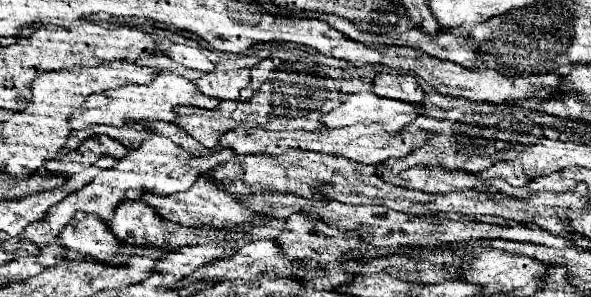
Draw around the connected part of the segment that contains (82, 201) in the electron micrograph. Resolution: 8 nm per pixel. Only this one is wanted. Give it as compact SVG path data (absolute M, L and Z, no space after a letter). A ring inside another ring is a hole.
M150 132L148 138L140 144L140 148L130 150L128 156L122 158L116 166L100 170L100 174L90 184L86 184L84 188L76 190L74 194L66 196L64 200L53 205L44 219L29 224L20 237L33 242L41 250L56 239L62 228L72 220L74 212L78 212L78 210L98 212L98 216L104 222L108 222L112 218L118 202L136 200L144 192L168 196L186 191L193 186L200 172L208 172L208 170L232 160L234 156L238 156L238 154L230 146L218 146L214 152L210 152L206 156L192 156L184 148L176 146L168 136L158 134L158 132Z

